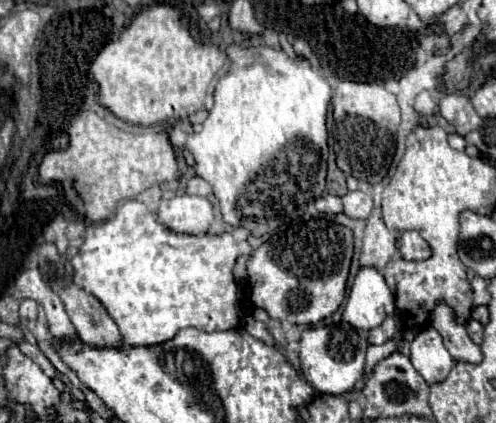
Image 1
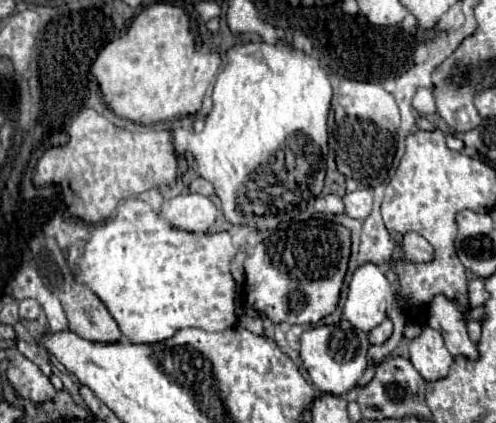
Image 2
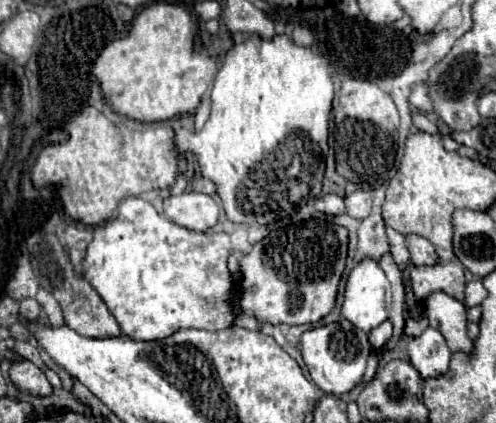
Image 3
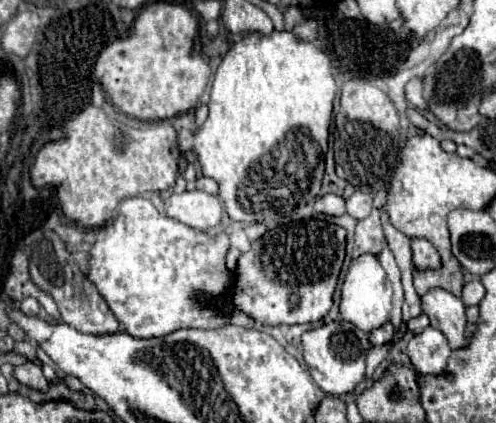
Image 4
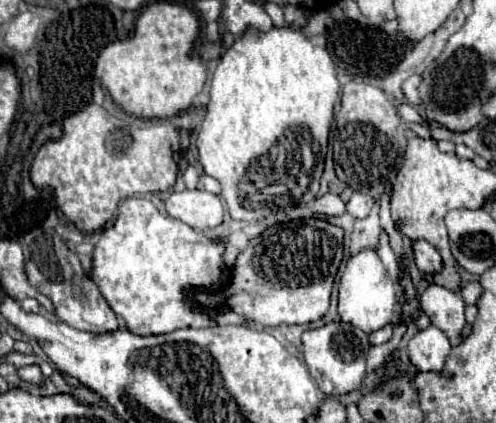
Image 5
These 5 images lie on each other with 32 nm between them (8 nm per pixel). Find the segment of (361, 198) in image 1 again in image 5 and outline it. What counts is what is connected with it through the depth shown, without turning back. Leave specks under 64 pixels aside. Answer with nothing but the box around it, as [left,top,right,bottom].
[346,192,374,218]

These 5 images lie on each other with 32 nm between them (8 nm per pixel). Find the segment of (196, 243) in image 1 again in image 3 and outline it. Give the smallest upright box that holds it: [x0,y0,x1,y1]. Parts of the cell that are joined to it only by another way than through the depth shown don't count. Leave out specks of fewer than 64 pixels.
[82,198,232,340]

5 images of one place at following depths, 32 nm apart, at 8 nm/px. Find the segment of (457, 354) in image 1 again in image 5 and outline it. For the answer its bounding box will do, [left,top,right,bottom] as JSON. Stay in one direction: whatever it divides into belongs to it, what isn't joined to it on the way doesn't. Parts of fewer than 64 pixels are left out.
[420,284,466,346]

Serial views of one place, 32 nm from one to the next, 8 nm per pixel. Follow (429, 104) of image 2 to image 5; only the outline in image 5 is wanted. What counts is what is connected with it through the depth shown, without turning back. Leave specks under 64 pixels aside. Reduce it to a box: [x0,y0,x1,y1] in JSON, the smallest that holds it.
[402,74,420,106]

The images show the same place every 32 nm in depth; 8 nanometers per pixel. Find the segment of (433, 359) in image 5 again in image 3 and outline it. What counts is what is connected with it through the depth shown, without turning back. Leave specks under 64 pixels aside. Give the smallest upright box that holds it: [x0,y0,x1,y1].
[408,326,450,378]

